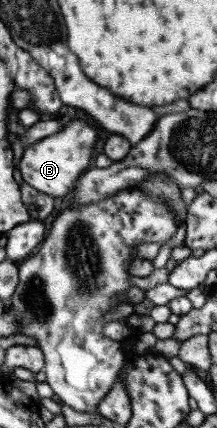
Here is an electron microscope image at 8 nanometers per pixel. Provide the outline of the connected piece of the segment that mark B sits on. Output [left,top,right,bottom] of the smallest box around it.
[19,118,101,199]

